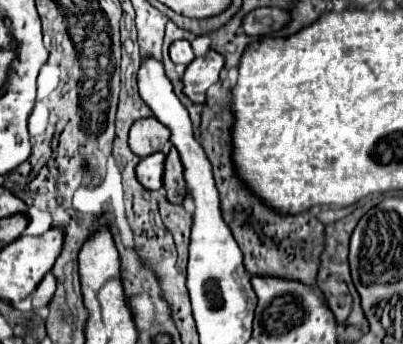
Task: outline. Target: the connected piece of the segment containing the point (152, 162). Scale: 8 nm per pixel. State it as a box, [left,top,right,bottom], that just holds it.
[137,153,165,191]

